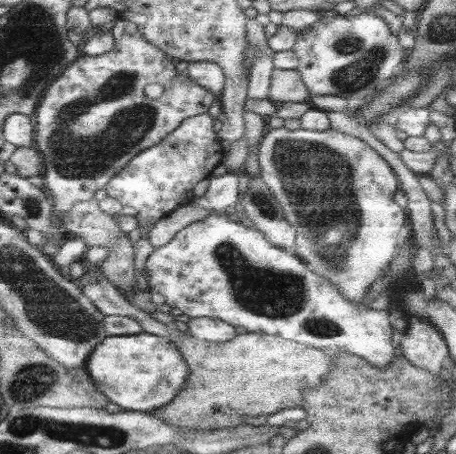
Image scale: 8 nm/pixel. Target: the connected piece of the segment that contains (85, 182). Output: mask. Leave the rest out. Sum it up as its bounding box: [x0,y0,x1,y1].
[31,19,213,226]

